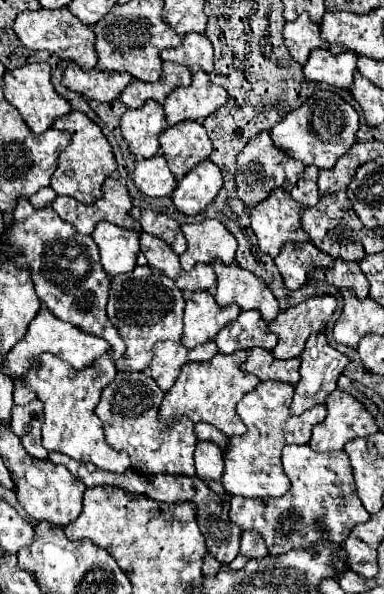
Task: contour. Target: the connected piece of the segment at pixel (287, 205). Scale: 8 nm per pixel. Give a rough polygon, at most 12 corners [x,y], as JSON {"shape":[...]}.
{"shape":[[281,187],[249,209],[261,251],[307,241],[301,203]]}

